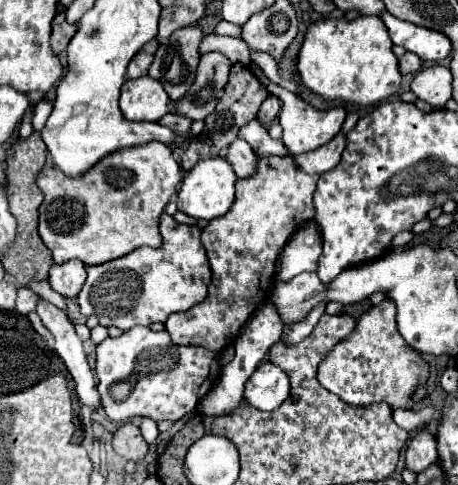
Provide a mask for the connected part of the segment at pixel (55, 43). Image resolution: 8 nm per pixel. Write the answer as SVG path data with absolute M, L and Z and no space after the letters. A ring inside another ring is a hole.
M58 12L56 18L54 18L54 22L52 22L52 40L50 40L52 50L56 54L60 54L62 50L66 50L66 46L72 40L74 34L76 34L76 26L66 22L66 14L64 12Z

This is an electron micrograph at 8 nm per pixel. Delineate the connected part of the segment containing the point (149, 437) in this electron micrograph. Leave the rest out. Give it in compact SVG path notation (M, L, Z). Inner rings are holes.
M142 418L140 430L142 430L142 436L144 436L144 440L146 440L148 444L154 444L154 442L156 442L156 438L158 438L158 426L156 426L154 420Z

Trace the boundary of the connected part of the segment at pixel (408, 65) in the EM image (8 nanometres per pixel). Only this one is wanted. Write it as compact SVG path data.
M406 52L400 58L400 72L402 74L414 74L414 72L420 70L420 66L422 66L422 60L416 54L412 54L412 52Z

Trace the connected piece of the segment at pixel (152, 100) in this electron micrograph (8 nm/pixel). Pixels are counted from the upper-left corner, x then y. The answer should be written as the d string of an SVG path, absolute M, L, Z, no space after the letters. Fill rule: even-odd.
M150 76L126 80L120 94L120 110L128 120L158 122L168 114L168 94L162 84Z

